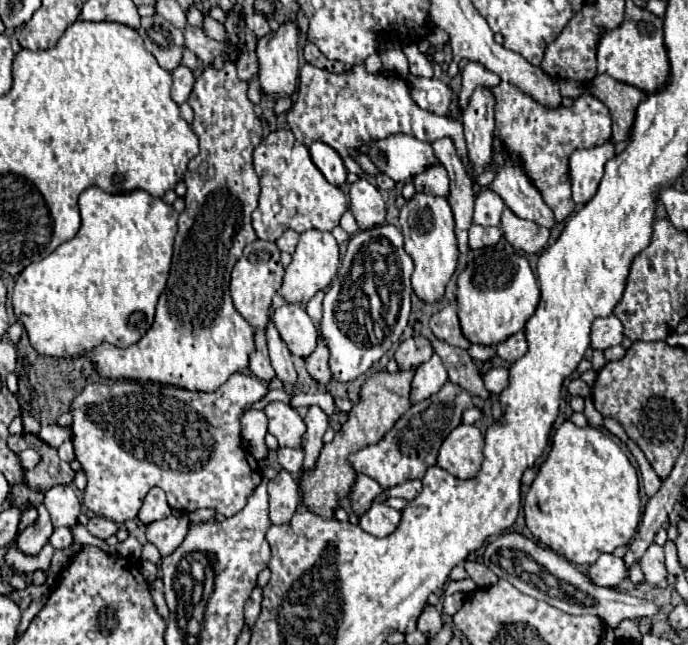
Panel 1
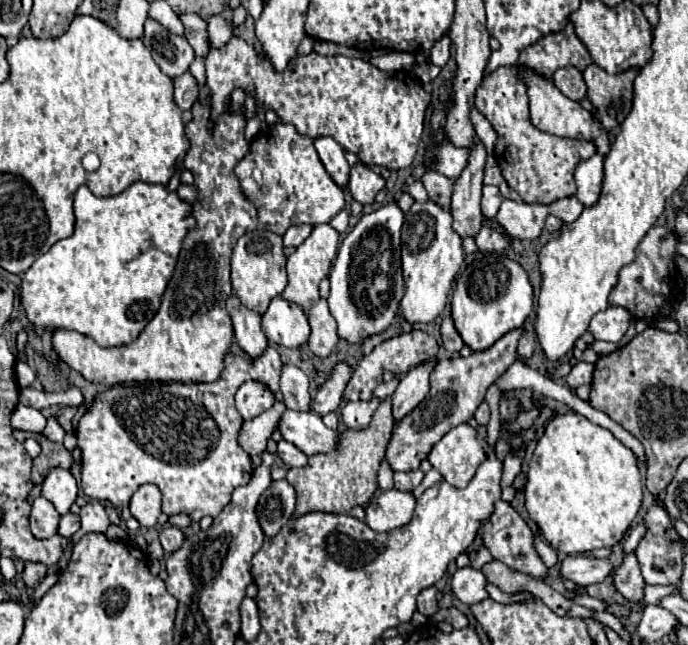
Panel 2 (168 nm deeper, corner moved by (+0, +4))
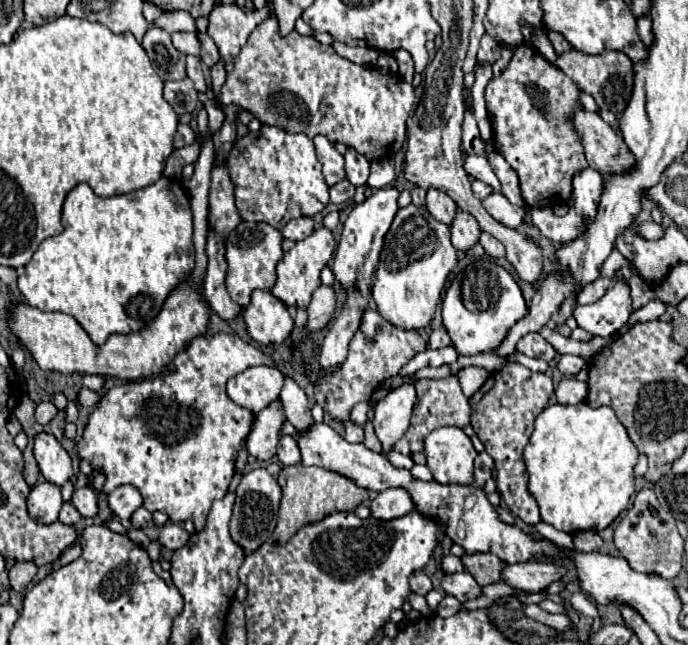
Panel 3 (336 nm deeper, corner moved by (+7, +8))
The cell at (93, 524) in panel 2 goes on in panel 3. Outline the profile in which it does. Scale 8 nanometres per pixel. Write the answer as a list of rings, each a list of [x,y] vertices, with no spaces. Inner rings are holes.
[[[91,485],[75,489],[71,503],[77,507],[81,517],[95,517],[97,515],[97,495]]]

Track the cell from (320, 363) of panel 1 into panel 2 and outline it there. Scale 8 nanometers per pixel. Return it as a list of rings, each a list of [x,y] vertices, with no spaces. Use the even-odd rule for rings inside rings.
[[[324,299],[316,301],[314,307],[308,313],[310,319],[310,327],[312,327],[312,335],[308,339],[308,347],[310,351],[324,359],[332,353],[332,349],[338,343],[338,335],[336,335],[336,321],[328,311],[328,305]]]

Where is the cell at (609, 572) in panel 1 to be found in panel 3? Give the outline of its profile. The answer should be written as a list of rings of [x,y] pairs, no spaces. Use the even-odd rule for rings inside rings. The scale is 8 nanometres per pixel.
[[[525,561],[503,567],[503,583],[519,591],[541,591],[547,589],[565,573],[563,565],[555,561]]]

